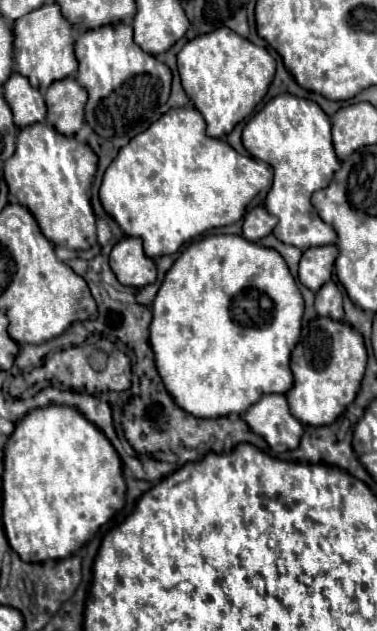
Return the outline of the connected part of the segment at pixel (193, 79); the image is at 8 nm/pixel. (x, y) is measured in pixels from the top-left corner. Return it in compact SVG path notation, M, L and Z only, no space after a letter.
M216 28L208 34L196 36L178 52L182 88L202 112L208 124L206 134L212 138L226 136L240 120L254 112L274 78L274 70L276 62L266 48L252 44L230 28Z

